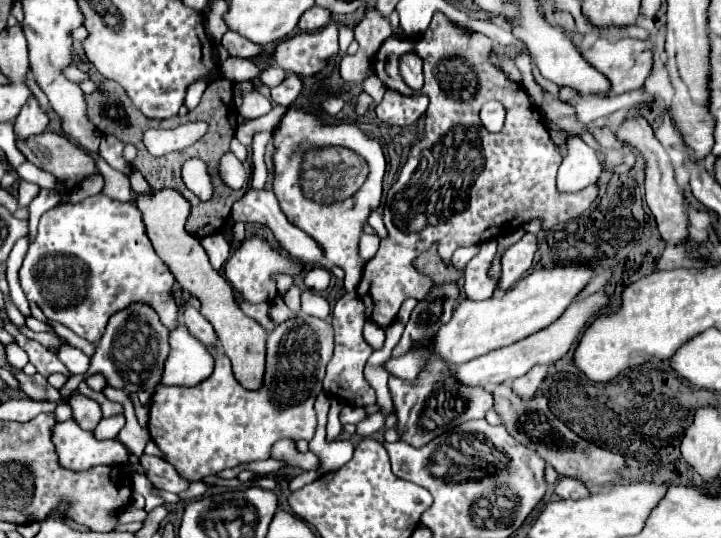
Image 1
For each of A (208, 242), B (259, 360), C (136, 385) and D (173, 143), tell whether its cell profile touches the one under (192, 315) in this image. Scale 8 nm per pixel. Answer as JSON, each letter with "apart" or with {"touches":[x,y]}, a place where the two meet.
{"A":"apart","B":{"touches":[210,323]},"C":"apart","D":"apart"}

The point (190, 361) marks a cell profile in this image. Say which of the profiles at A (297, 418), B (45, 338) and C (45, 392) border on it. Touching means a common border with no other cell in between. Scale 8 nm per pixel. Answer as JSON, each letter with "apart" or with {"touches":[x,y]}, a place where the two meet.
{"A":{"touches":[196,383]},"B":"apart","C":"apart"}

